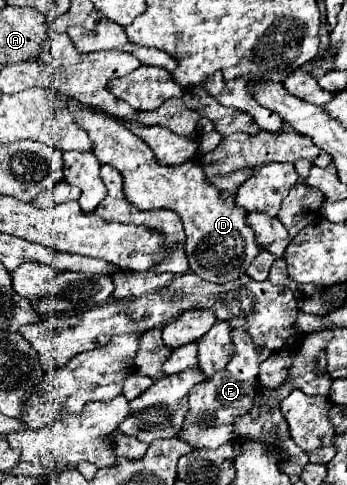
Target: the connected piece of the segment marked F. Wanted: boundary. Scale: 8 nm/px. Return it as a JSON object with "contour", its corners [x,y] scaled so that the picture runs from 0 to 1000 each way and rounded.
{"contour":[[[666,678],[666,699],[671,699],[671,736],[660,753],[631,765],[625,773],[602,777],[597,786],[573,790],[562,798],[562,827],[545,827],[545,852],[527,872],[527,889],[516,893],[522,905],[550,913],[562,926],[625,926],[660,905],[671,905],[671,864],[706,856],[718,847],[718,835],[729,835],[729,814],[741,810],[741,773],[746,773],[746,753],[781,732],[775,720],[758,720],[752,736],[752,715],[706,691],[706,682]]]}

